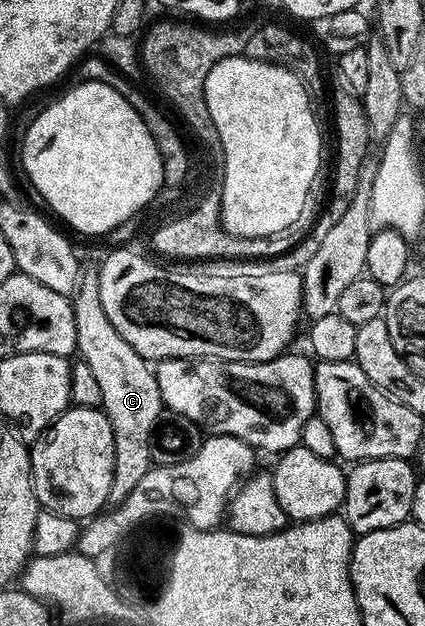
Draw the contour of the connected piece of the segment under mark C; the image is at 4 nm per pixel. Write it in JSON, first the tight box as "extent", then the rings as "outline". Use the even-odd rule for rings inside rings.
{"extent":[71,271,163,506],"outline":[[[86,271],[78,280],[71,303],[75,314],[76,355],[87,362],[97,380],[103,394],[101,408],[111,422],[115,438],[115,470],[111,474],[108,503],[116,506],[124,502],[135,486],[139,486],[143,474],[154,467],[153,431],[157,428],[157,419],[163,413],[159,382],[150,361],[143,359],[135,346],[131,346],[131,342],[127,342],[127,338],[123,338],[123,334],[111,326],[111,318],[107,318],[107,310],[103,310],[96,271]]]}

